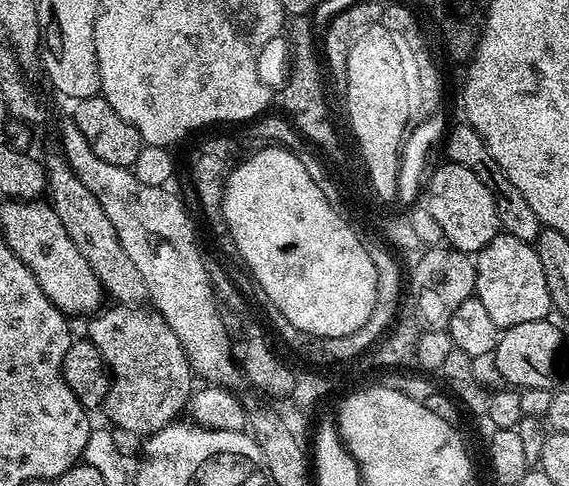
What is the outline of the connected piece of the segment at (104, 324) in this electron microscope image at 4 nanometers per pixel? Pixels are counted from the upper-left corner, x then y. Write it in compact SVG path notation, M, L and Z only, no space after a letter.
M133 304L125 306L109 306L96 311L88 319L88 341L99 348L105 365L109 367L109 394L105 398L103 414L106 414L115 425L129 434L148 436L170 425L188 407L190 395L195 390L195 375L189 357L185 355L179 336L175 336L172 328L161 319L161 315L152 309L138 308Z

